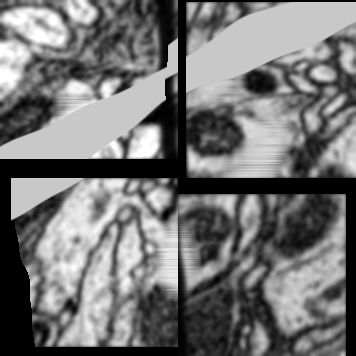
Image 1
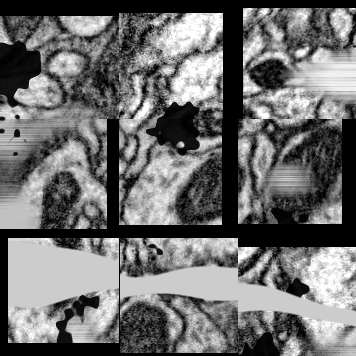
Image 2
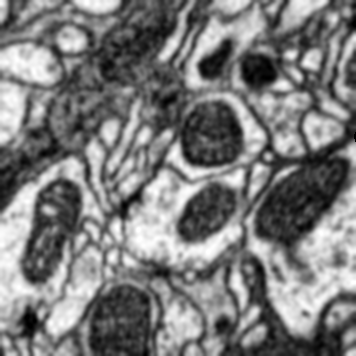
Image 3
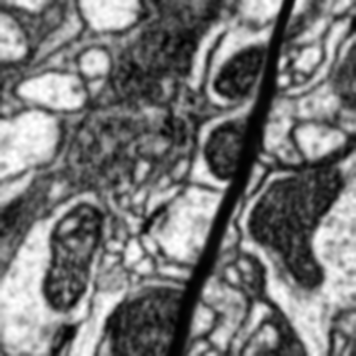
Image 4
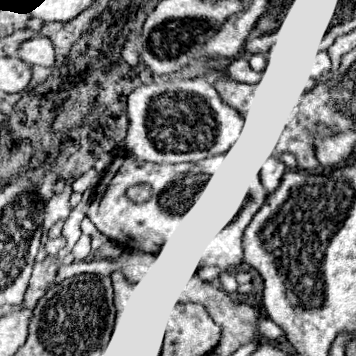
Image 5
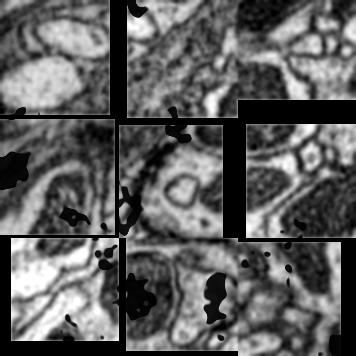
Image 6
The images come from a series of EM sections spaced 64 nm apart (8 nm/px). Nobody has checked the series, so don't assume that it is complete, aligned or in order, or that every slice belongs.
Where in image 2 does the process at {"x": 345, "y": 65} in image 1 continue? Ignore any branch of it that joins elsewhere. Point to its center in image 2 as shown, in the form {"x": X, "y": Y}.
{"x": 342, "y": 21}

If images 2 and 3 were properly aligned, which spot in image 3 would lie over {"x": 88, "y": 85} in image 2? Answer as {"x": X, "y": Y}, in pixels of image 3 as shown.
{"x": 81, "y": 64}

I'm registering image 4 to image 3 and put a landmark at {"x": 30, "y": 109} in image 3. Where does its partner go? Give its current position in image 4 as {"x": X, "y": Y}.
{"x": 52, "y": 134}

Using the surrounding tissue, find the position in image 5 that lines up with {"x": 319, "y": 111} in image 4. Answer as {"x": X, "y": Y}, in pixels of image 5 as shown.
{"x": 322, "y": 110}

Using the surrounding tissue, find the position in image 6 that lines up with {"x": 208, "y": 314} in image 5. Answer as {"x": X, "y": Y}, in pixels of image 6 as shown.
{"x": 231, "y": 283}

